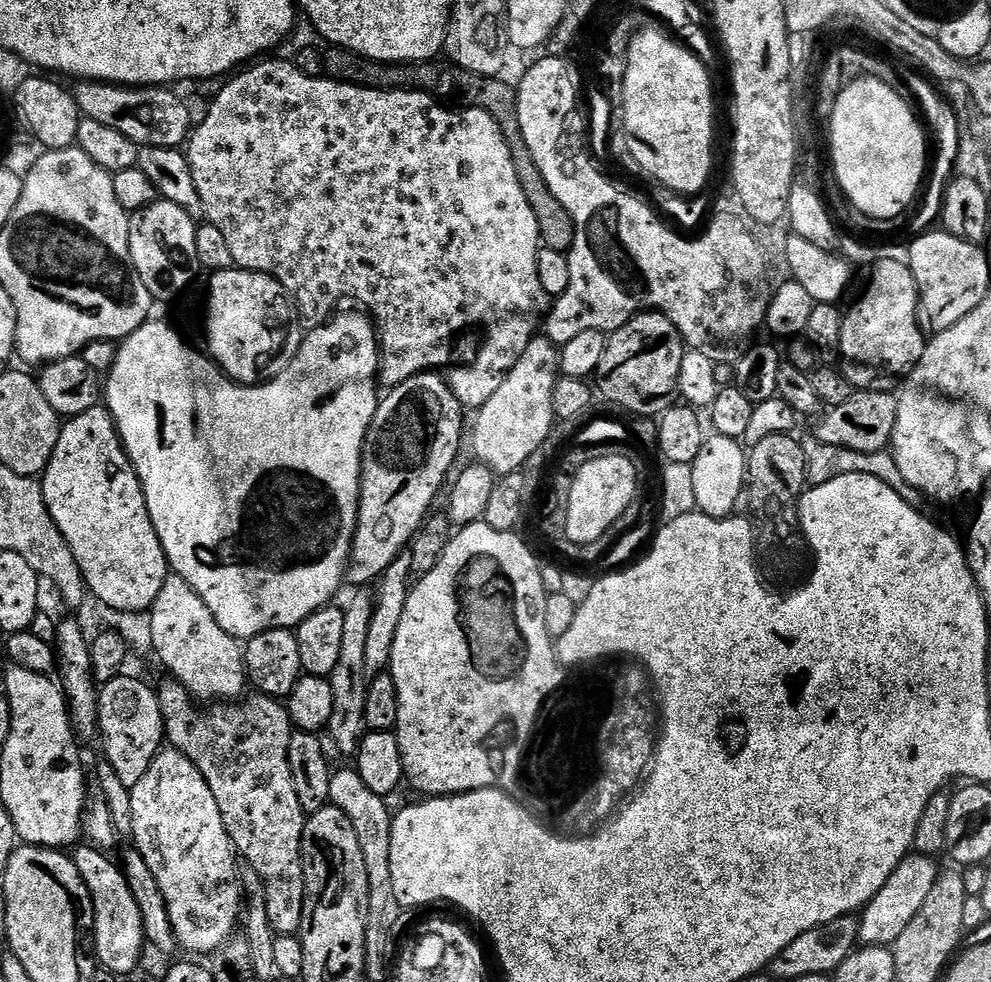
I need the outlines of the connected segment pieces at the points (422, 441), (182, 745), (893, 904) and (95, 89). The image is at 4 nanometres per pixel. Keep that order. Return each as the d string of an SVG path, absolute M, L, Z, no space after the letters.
M423 372L391 389L387 395L376 405L370 439L364 443L360 517L346 577L349 585L375 585L390 562L405 555L406 546L411 545L429 519L432 503L444 479L453 475L452 467L460 456L466 412L443 375Z
M176 679L165 681L164 685L159 685L158 695L167 743L198 766L218 802L218 810L222 810L222 822L232 839L233 849L243 859L245 856L247 865L264 880L273 931L276 934L295 933L295 928L299 929L306 920L308 882L304 851L306 813L302 802L298 802L298 790L294 790L294 774L290 770L290 742L294 731L291 714L277 697L263 694L249 695L235 702L216 702L209 707L212 708L209 712L199 712L197 701L188 689Z
M909 854L904 857L903 862L896 867L894 874L886 882L886 886L882 886L880 893L863 911L859 936L861 945L895 945L906 926L914 922L914 918L930 898L942 875L941 869L936 869L936 864L932 860L935 859L928 854Z
M76 80L71 85L70 91L80 107L81 113L87 119L94 122L102 122L102 126L114 126L130 142L139 144L141 148L180 148L187 145L193 131L194 119L192 112L184 105L184 100L180 96L172 93L173 89L168 86L132 86L123 84L103 84L101 80Z

